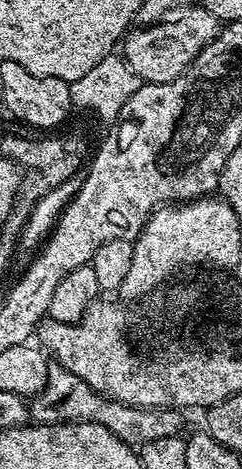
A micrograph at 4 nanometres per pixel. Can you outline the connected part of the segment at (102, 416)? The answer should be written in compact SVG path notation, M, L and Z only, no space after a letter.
M56 363L50 364L49 379L44 389L28 402L28 407L34 422L59 425L71 421L94 421L134 447L145 445L151 439L161 439L182 432L182 414L176 408L141 408L114 400L105 393L94 390L81 373L72 373L70 369Z

